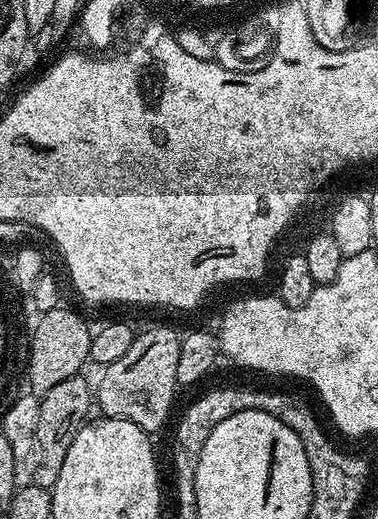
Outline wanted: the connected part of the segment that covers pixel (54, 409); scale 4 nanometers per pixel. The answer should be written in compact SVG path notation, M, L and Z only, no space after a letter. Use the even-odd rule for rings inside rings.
M78 376L63 380L63 384L55 384L55 388L40 395L40 400L37 425L38 456L37 466L33 470L33 485L52 488L55 480L59 480L59 468L63 468L63 460L67 456L67 448L71 448L71 440L75 440L75 436L90 417L89 405L94 405L95 394L91 389L91 382L89 386L85 376Z

